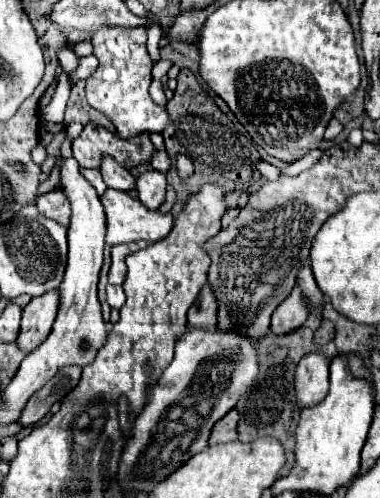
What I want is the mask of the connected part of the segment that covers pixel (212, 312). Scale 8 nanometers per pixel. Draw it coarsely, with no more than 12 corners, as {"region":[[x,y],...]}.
{"region":[[210,283],[188,311],[190,327],[218,325],[216,305]]}

